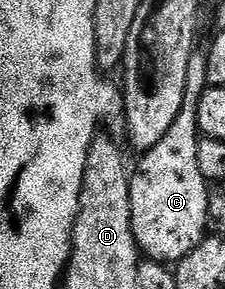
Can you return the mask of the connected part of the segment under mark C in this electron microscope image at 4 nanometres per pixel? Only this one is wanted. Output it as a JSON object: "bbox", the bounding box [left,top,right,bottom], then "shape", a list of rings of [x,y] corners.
{"bbox":[130,49,208,265],"shape":[[[196,49],[188,61],[188,85],[184,93],[184,109],[180,117],[172,121],[172,129],[164,133],[164,141],[145,152],[130,177],[132,201],[132,233],[138,242],[138,250],[147,260],[167,265],[177,264],[207,234],[208,180],[200,173],[198,164],[198,122],[196,109],[208,81],[206,52]]]}

